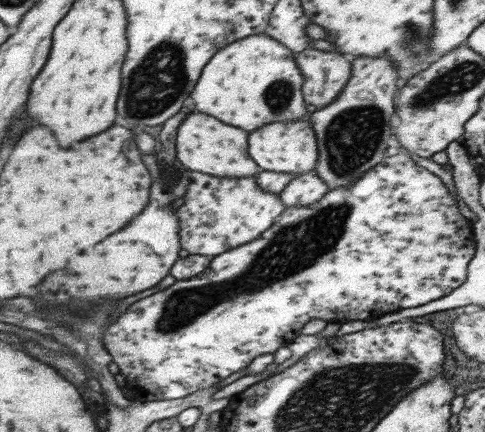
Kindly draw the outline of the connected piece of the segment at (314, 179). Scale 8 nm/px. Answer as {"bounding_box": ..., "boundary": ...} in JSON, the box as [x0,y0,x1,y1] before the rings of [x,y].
{"bounding_box":[278,171,330,209],"boundary":[[[312,171],[300,177],[292,177],[292,181],[278,193],[278,199],[284,209],[300,209],[318,203],[330,189],[326,183]]]}

